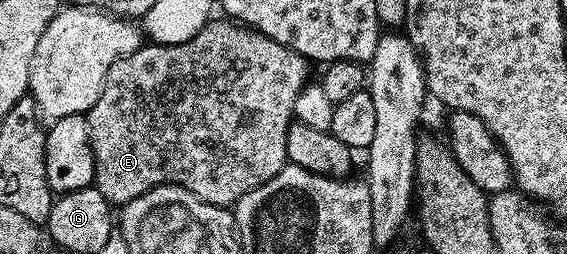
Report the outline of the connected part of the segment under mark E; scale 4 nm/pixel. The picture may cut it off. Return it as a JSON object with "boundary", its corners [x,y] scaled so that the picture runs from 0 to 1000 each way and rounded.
{"boundary":[[[374,75],[339,154],[309,177],[252,173],[249,193],[229,209],[222,224],[210,224],[187,299],[183,343],[176,358],[176,390],[160,421],[159,441],[150,449],[152,496],[159,520],[159,575],[166,598],[166,724],[164,740],[183,768],[183,783],[196,811],[213,815],[254,768],[265,744],[279,728],[316,728],[325,736],[339,768],[346,768],[369,807],[411,815],[418,791],[437,752],[459,736],[473,705],[480,705],[508,642],[504,630],[504,551],[515,480],[520,472],[519,425],[529,358],[541,335],[540,303],[550,272],[549,244],[533,224],[522,201],[515,201],[504,177],[487,169],[457,130],[446,106],[436,106],[425,91],[414,91],[406,75]]]}

